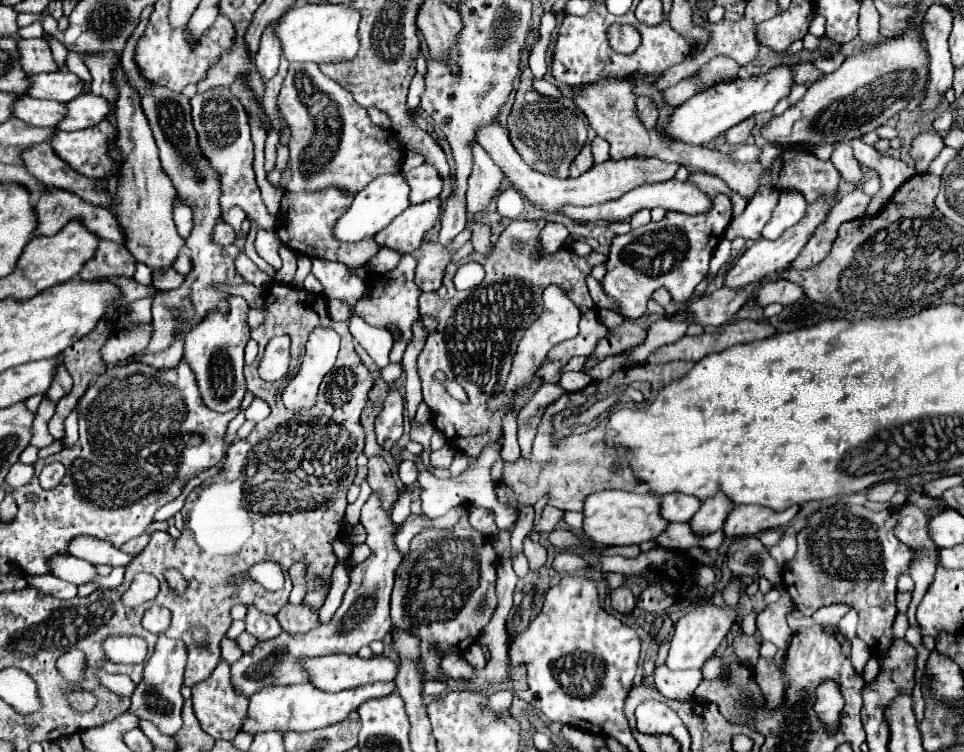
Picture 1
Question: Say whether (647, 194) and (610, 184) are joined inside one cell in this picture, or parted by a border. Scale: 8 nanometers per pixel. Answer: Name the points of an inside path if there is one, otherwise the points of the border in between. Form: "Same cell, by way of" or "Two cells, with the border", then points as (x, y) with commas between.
Two cells, with the border (592, 205), (621, 199), (622, 195), (633, 191), (636, 187), (641, 187), (645, 184), (661, 183), (670, 179)

